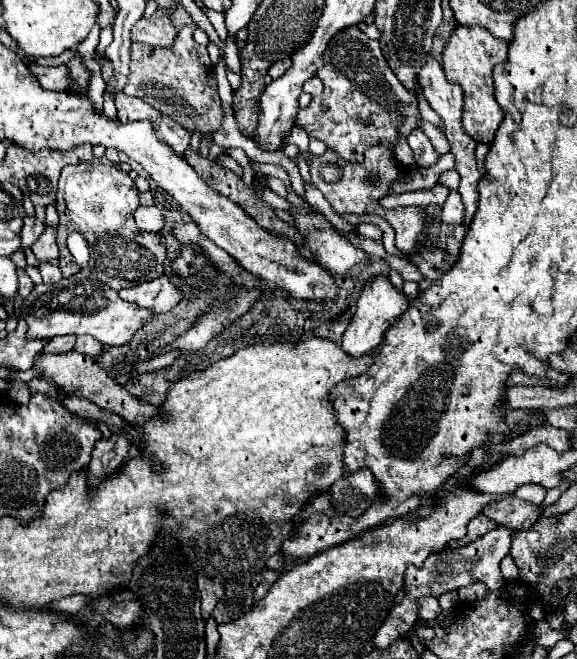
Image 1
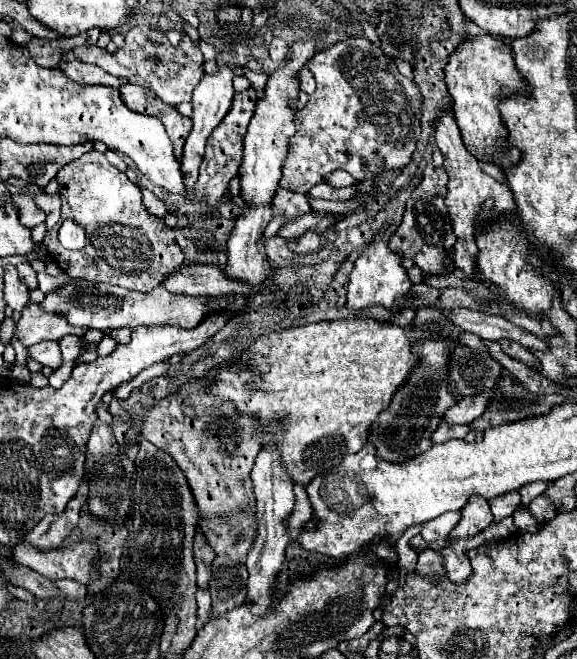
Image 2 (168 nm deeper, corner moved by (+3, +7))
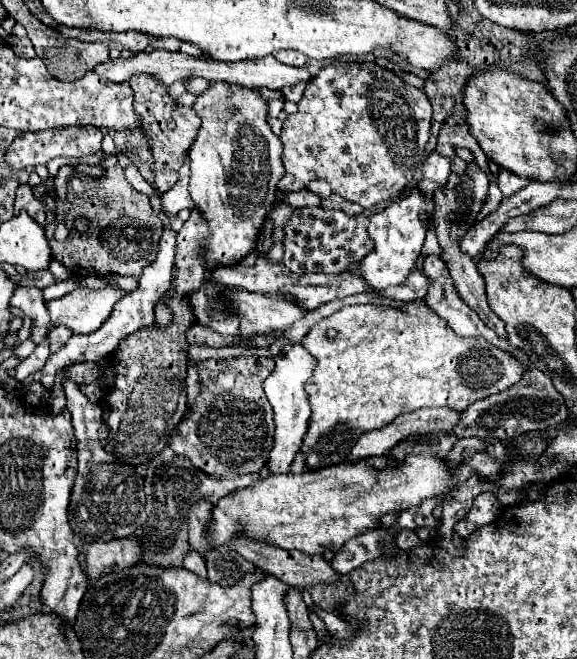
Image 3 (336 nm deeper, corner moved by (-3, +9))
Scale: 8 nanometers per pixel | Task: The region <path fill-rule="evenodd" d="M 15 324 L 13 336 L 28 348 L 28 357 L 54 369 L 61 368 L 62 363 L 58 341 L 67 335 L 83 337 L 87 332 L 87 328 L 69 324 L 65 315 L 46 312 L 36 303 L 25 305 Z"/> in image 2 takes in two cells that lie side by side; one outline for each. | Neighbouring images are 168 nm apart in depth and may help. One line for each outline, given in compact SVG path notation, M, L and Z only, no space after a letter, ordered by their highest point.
M36 303L25 305L19 321L15 322L14 338L29 348L44 340L59 341L67 335L83 337L87 328L69 324L65 315L46 312Z
M44 340L28 348L28 357L43 366L61 368L62 355L58 341Z

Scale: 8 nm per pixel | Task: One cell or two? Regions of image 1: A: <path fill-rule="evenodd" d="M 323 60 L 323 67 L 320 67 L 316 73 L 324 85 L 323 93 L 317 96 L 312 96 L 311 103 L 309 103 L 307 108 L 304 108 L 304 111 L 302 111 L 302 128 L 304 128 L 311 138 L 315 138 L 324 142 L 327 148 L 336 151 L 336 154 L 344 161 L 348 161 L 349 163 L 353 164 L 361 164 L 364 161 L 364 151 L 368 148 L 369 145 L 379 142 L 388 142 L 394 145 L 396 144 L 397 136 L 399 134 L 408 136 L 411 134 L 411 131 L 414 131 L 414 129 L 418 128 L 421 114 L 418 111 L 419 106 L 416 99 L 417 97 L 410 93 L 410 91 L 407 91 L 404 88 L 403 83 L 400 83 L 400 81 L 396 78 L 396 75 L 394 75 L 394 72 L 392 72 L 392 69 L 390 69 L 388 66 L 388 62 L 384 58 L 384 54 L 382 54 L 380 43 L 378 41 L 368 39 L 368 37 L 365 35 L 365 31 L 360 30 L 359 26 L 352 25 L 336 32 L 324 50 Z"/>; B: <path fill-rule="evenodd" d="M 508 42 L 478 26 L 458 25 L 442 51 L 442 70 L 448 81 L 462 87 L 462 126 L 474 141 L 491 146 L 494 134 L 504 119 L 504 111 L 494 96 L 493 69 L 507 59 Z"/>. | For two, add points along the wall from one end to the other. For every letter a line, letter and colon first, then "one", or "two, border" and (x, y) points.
A: one
B: one

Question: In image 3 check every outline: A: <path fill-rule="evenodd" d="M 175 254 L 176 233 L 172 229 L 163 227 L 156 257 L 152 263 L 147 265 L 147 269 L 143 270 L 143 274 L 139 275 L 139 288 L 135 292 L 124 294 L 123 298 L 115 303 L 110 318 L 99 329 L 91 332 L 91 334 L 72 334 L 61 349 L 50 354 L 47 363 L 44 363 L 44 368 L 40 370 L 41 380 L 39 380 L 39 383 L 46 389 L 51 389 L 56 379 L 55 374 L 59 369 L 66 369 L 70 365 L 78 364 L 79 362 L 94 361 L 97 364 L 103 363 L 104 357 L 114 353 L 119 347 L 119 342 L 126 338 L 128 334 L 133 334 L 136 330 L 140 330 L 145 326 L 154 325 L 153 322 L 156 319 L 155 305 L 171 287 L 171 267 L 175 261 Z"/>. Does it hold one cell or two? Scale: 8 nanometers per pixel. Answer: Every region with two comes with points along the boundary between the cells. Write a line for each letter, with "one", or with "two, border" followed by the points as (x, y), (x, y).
A: one

